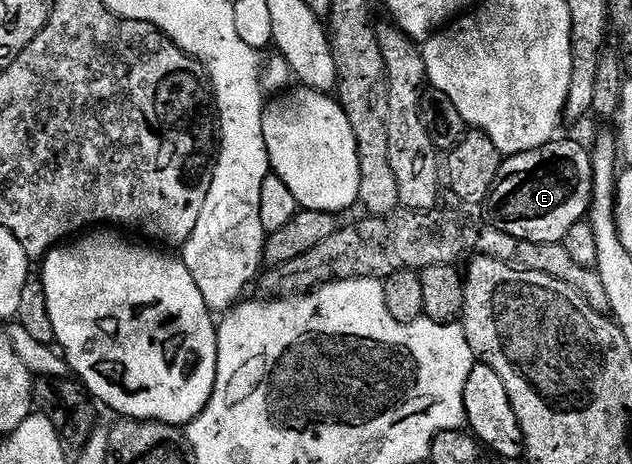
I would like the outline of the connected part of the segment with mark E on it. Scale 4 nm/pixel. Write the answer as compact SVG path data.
M555 140L528 152L511 154L505 159L496 176L490 195L484 203L484 211L489 225L500 232L508 232L508 236L516 236L520 240L532 240L536 244L560 242L568 236L572 224L583 221L589 215L592 200L592 160L589 149L578 142L561 142Z

